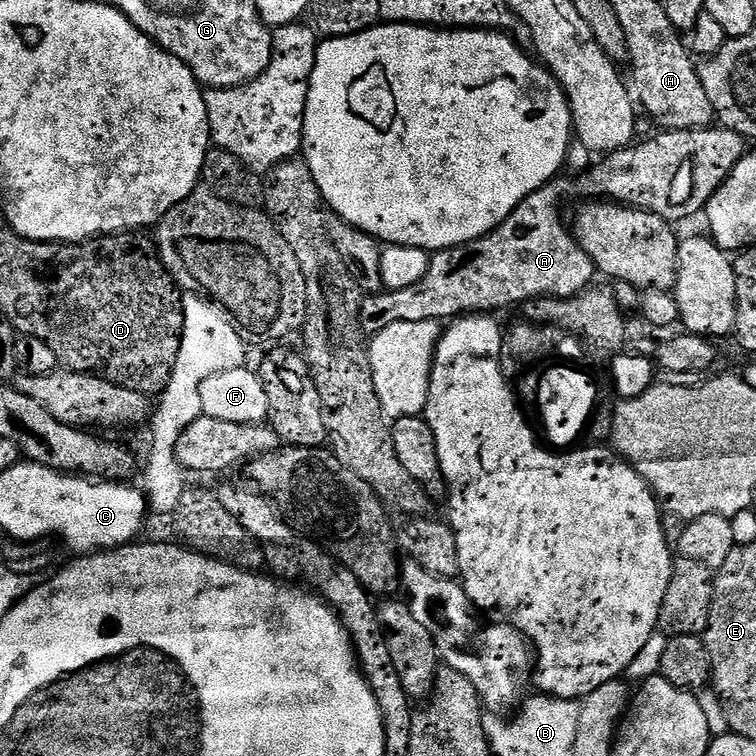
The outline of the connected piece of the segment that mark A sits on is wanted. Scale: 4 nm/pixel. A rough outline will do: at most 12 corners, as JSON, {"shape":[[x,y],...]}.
{"shape":[[563,178],[490,234],[443,248],[406,290],[360,301],[394,322],[571,298],[596,264],[564,225]]}

